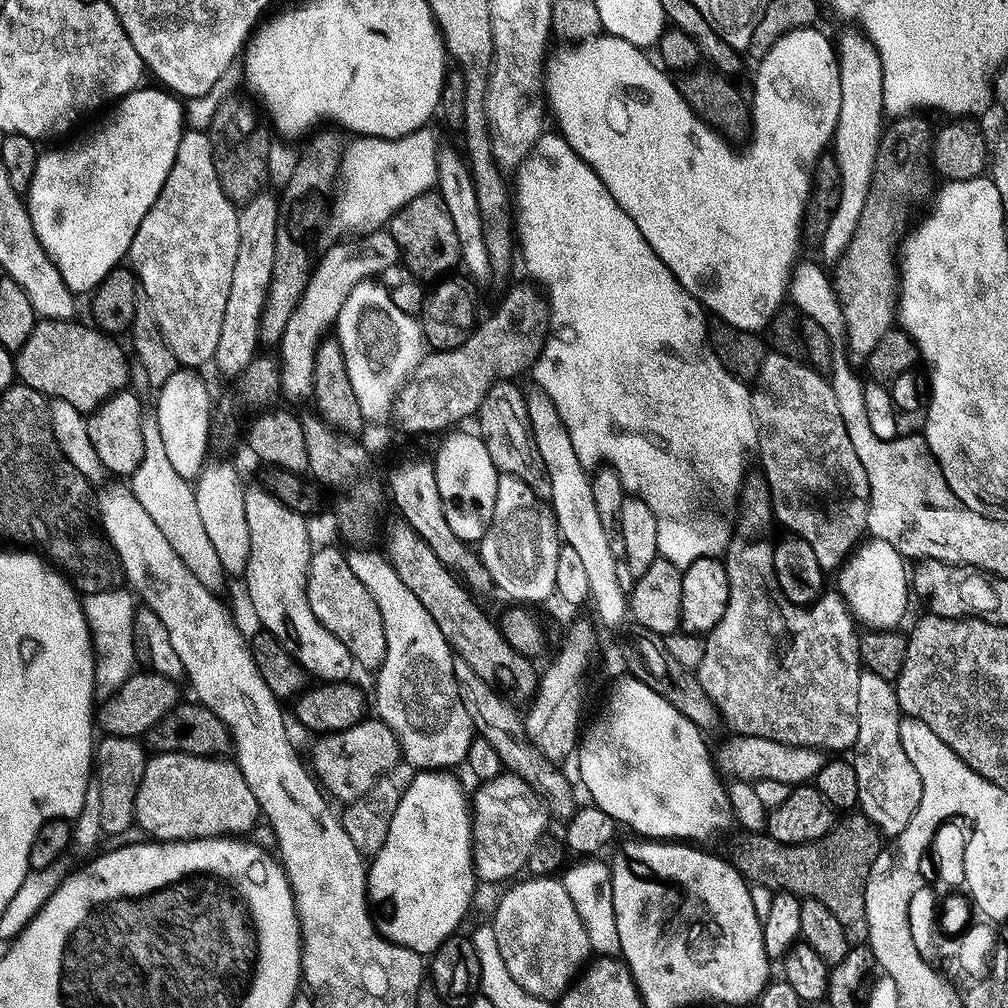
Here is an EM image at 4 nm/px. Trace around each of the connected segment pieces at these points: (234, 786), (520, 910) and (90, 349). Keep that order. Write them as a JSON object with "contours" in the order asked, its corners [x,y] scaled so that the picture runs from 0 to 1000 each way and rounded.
{"contours":[[[[160,746],[144,753],[141,776],[133,796],[134,820],[155,835],[204,833],[208,829],[234,827],[238,813],[246,806],[246,782],[238,773],[238,762],[229,753],[212,750],[187,750],[184,746]]],[[[527,870],[519,873],[506,879],[509,880],[495,895],[486,916],[498,954],[502,955],[510,974],[523,985],[550,994],[570,971],[582,953],[581,948],[586,947],[584,932],[557,872]]],[[[41,316],[26,335],[26,339],[14,353],[14,369],[19,380],[38,387],[45,395],[53,397],[62,396],[69,399],[79,410],[86,411],[105,399],[113,391],[124,388],[127,381],[127,357],[123,349],[114,341],[110,332],[104,331],[94,323],[86,325],[83,321],[75,321],[70,317],[46,317]]]]}

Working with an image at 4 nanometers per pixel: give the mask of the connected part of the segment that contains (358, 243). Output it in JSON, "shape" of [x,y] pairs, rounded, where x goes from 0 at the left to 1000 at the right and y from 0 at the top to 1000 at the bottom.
{"shape":[[[377,228],[366,231],[362,236],[343,236],[331,241],[333,242],[329,243],[318,257],[317,255],[314,257],[306,275],[305,286],[296,304],[288,312],[288,316],[284,319],[284,327],[281,328],[276,342],[278,388],[283,398],[286,396],[296,399],[309,396],[313,347],[324,330],[322,328],[330,324],[351,284],[375,274],[375,271],[392,261],[395,262],[398,255],[393,238]]]}

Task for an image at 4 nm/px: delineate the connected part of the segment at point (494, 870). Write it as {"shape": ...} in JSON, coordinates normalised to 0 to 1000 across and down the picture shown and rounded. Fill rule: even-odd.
{"shape":[[[497,765],[475,781],[472,791],[469,789],[466,794],[468,859],[472,862],[472,872],[484,877],[507,874],[521,864],[530,835],[541,828],[543,821],[540,820],[546,817],[545,804],[533,786],[508,766]]]}

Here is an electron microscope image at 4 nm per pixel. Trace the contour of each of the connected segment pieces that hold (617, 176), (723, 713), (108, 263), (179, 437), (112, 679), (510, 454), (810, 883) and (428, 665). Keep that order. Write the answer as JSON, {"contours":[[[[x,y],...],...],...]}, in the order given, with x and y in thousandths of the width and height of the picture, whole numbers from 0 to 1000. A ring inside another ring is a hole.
{"contours":[[[[810,26],[788,29],[772,37],[764,46],[763,52],[753,61],[754,68],[750,71],[750,88],[746,91],[746,99],[744,95],[746,140],[735,151],[730,147],[725,147],[722,144],[725,142],[719,136],[708,133],[707,127],[688,113],[688,109],[680,101],[679,94],[669,82],[668,76],[650,59],[643,60],[642,51],[631,48],[617,38],[595,34],[590,38],[580,38],[574,42],[564,43],[563,46],[556,46],[560,48],[554,49],[549,56],[547,53],[538,67],[538,91],[542,96],[547,118],[548,115],[552,118],[551,126],[561,141],[591,170],[593,177],[597,177],[609,200],[613,200],[613,204],[617,204],[617,208],[621,208],[621,212],[629,216],[629,224],[633,224],[645,248],[649,248],[649,252],[657,256],[665,272],[669,272],[671,279],[694,301],[695,306],[705,311],[709,316],[719,317],[724,323],[741,329],[753,330],[779,301],[782,280],[792,258],[790,249],[794,246],[794,234],[796,238],[798,211],[802,209],[802,200],[806,193],[806,169],[810,166],[810,161],[815,152],[822,146],[826,138],[827,126],[832,120],[835,89],[833,88],[830,49],[826,41],[821,41],[812,29],[813,27]]],[[[754,470],[739,471],[722,543],[716,552],[722,570],[720,607],[699,634],[699,649],[692,664],[696,685],[700,685],[715,715],[723,718],[727,727],[833,748],[836,742],[848,743],[851,732],[851,673],[855,666],[851,619],[829,585],[818,586],[801,601],[786,599],[779,593],[770,579],[766,520],[766,491],[761,478]]],[[[137,86],[114,100],[112,107],[115,108],[112,109],[111,116],[104,121],[103,127],[97,128],[84,143],[71,143],[68,147],[52,147],[49,151],[41,150],[37,154],[34,177],[26,191],[30,220],[34,220],[34,232],[38,232],[38,240],[42,240],[46,252],[50,254],[54,264],[58,266],[62,280],[65,280],[65,284],[72,292],[90,291],[106,274],[110,274],[114,266],[120,265],[121,259],[128,253],[130,238],[133,236],[134,229],[137,228],[138,221],[141,220],[141,216],[145,215],[145,210],[149,208],[149,204],[152,204],[154,197],[157,196],[158,189],[161,188],[162,182],[165,181],[166,174],[169,173],[170,165],[173,163],[178,139],[185,130],[184,108],[172,92],[162,86],[154,86]]],[[[176,363],[173,371],[157,382],[156,389],[159,390],[155,393],[153,410],[155,422],[161,431],[161,442],[165,442],[165,454],[169,454],[169,462],[173,462],[173,467],[181,470],[181,474],[188,478],[193,477],[202,465],[207,455],[206,432],[212,429],[210,393],[197,371],[189,364]]],[[[120,581],[118,583],[110,583],[108,587],[89,588],[82,592],[81,598],[83,600],[83,612],[87,618],[87,624],[91,630],[91,645],[95,652],[95,660],[93,661],[93,677],[95,678],[94,689],[100,695],[110,692],[111,689],[121,681],[121,677],[125,677],[125,673],[131,670],[133,664],[136,662],[137,656],[135,654],[135,642],[133,641],[133,613],[135,612],[135,605],[137,602],[137,595],[134,590],[126,582]]],[[[493,379],[484,386],[476,400],[474,418],[474,432],[477,438],[486,446],[486,458],[490,458],[493,469],[503,470],[510,474],[516,474],[530,486],[530,490],[537,497],[546,497],[546,474],[542,470],[542,462],[538,462],[538,452],[534,450],[534,442],[530,442],[528,428],[524,426],[524,408],[520,403],[521,392],[511,385],[508,379]]],[[[852,804],[842,805],[826,816],[824,823],[815,831],[799,837],[777,837],[758,825],[738,825],[726,837],[727,857],[734,868],[747,878],[788,886],[793,891],[801,891],[815,895],[831,915],[835,915],[835,923],[839,927],[842,938],[856,937],[861,932],[861,912],[859,911],[859,875],[863,871],[863,863],[871,851],[875,840],[875,826],[863,812]]],[[[376,547],[373,548],[348,548],[344,549],[345,557],[347,558],[347,565],[351,565],[351,569],[355,569],[355,577],[359,577],[359,581],[363,581],[363,585],[367,585],[367,593],[371,593],[371,597],[375,597],[375,605],[379,605],[379,621],[383,621],[383,653],[379,657],[379,661],[372,668],[373,671],[373,706],[372,709],[380,718],[387,720],[387,724],[391,724],[391,728],[397,737],[397,749],[402,755],[406,754],[410,758],[410,763],[413,764],[444,764],[449,760],[447,758],[459,759],[464,753],[464,745],[470,733],[470,723],[466,709],[458,700],[458,692],[454,690],[454,678],[451,677],[449,646],[446,640],[438,631],[435,620],[431,617],[428,610],[423,607],[419,597],[411,591],[410,586],[406,584],[396,575],[395,569],[385,559],[384,555]]]]}

